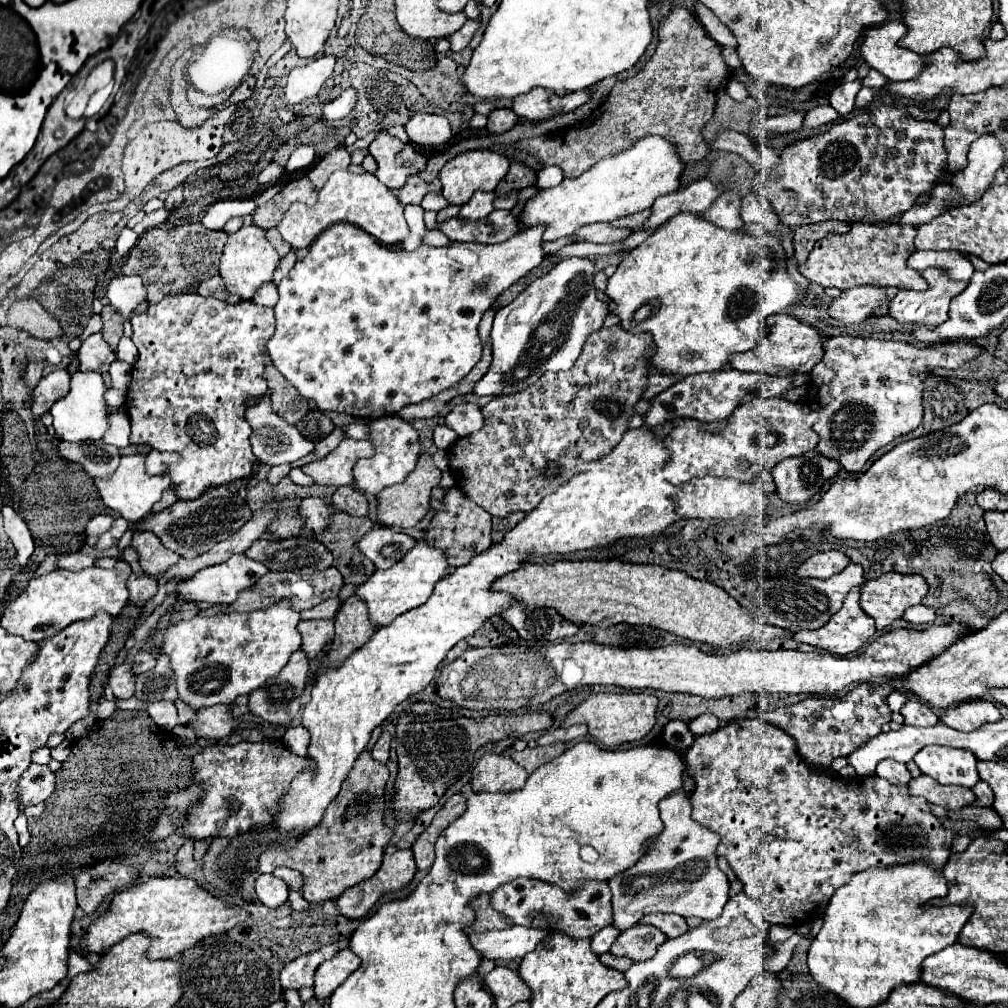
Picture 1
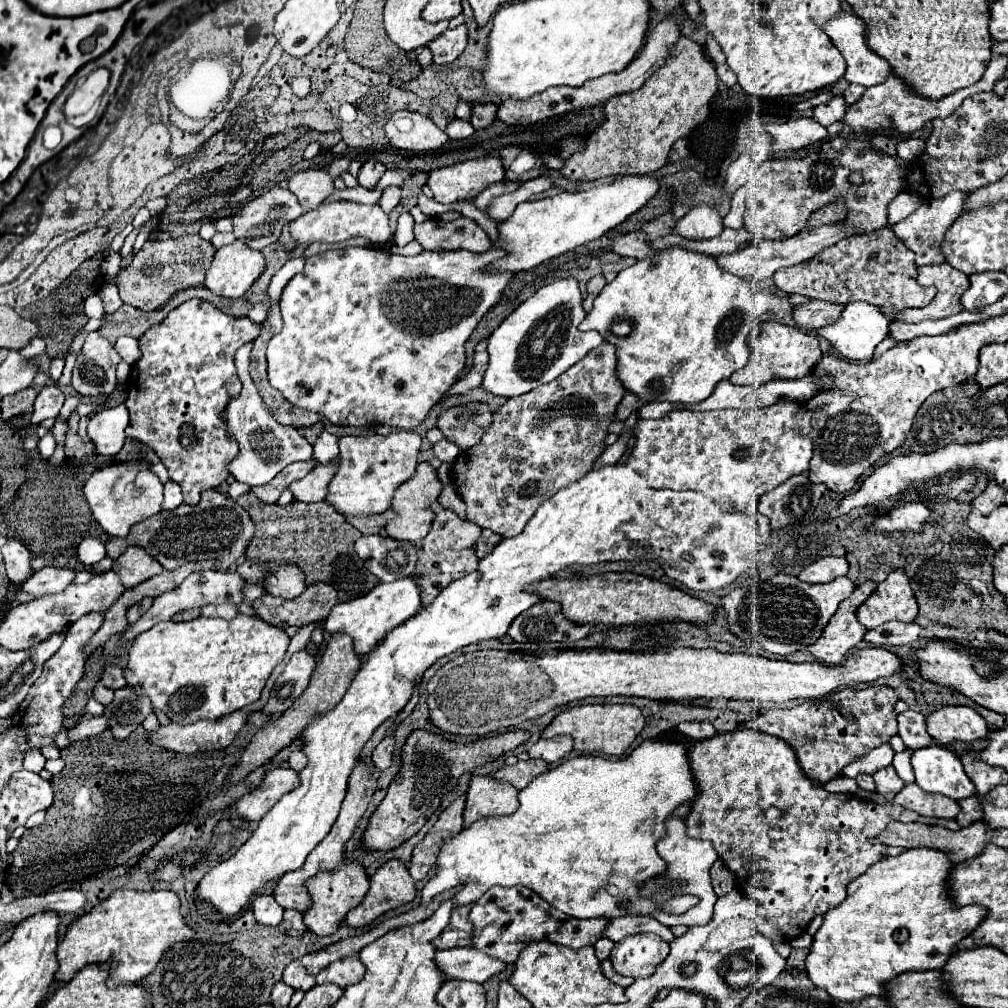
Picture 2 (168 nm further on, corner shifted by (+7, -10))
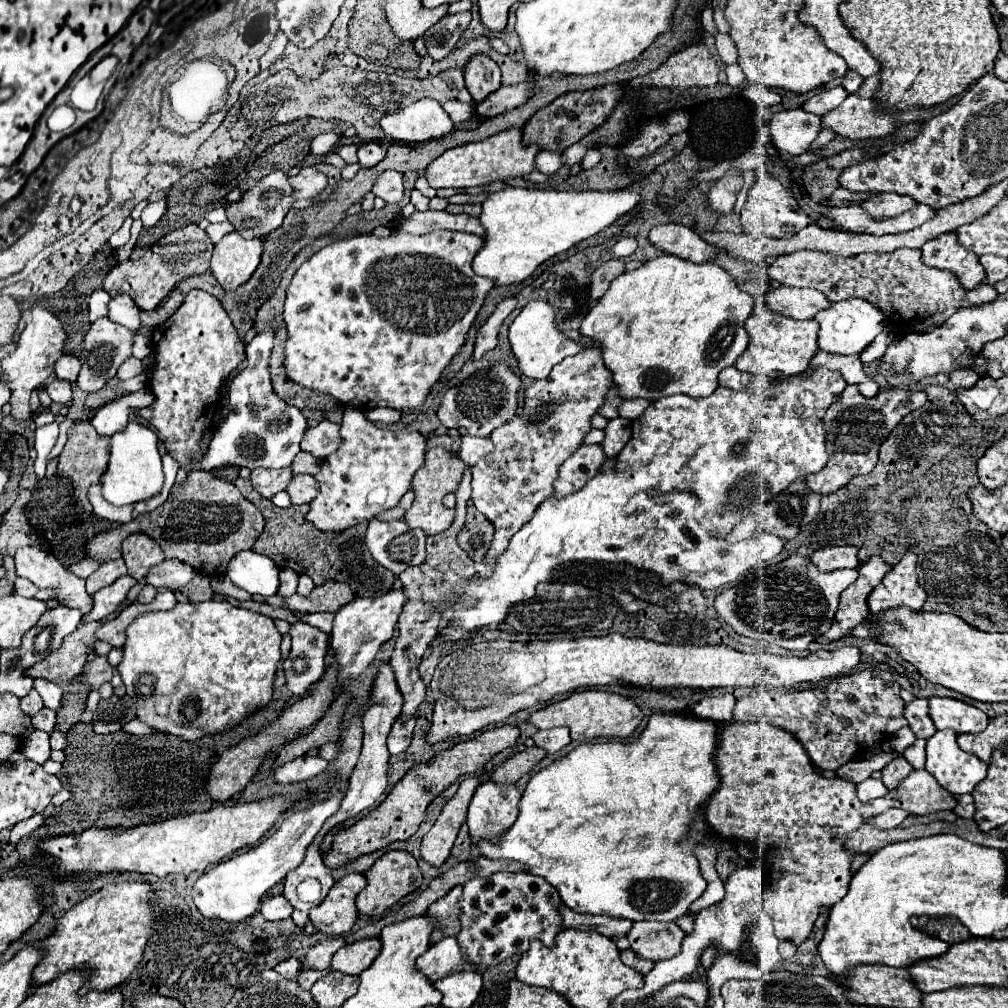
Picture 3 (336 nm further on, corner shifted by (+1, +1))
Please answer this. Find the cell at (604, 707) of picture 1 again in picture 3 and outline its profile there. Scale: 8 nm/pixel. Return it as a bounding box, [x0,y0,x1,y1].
[530,690,644,742]

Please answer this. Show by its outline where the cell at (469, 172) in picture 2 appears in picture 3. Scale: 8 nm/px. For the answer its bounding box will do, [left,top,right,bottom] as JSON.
[426,128,540,188]

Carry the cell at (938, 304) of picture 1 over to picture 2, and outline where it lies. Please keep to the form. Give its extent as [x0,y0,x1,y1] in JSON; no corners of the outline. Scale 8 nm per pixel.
[896,261,970,323]

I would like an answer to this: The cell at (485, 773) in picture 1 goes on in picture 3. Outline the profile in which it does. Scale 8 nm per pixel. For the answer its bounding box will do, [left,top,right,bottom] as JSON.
[468,780,522,842]

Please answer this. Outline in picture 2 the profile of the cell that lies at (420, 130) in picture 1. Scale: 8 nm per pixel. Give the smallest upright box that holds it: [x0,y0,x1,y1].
[384,109,448,153]

